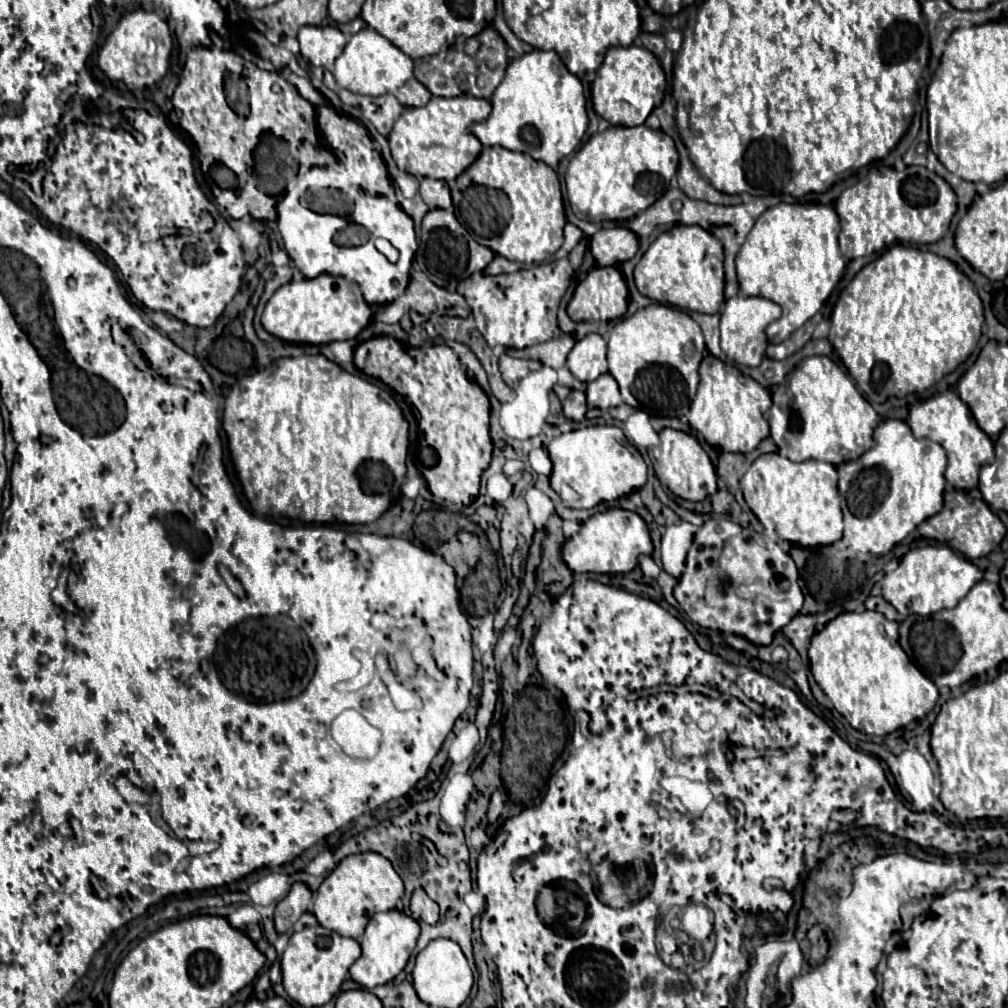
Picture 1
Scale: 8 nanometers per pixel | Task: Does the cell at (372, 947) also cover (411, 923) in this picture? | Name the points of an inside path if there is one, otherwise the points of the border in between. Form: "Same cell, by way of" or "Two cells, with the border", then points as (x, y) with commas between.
Same cell, by way of (381, 934)

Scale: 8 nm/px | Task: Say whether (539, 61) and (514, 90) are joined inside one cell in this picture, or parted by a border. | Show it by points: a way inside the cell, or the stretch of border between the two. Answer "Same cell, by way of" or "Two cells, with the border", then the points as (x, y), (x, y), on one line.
Same cell, by way of (535, 74)

